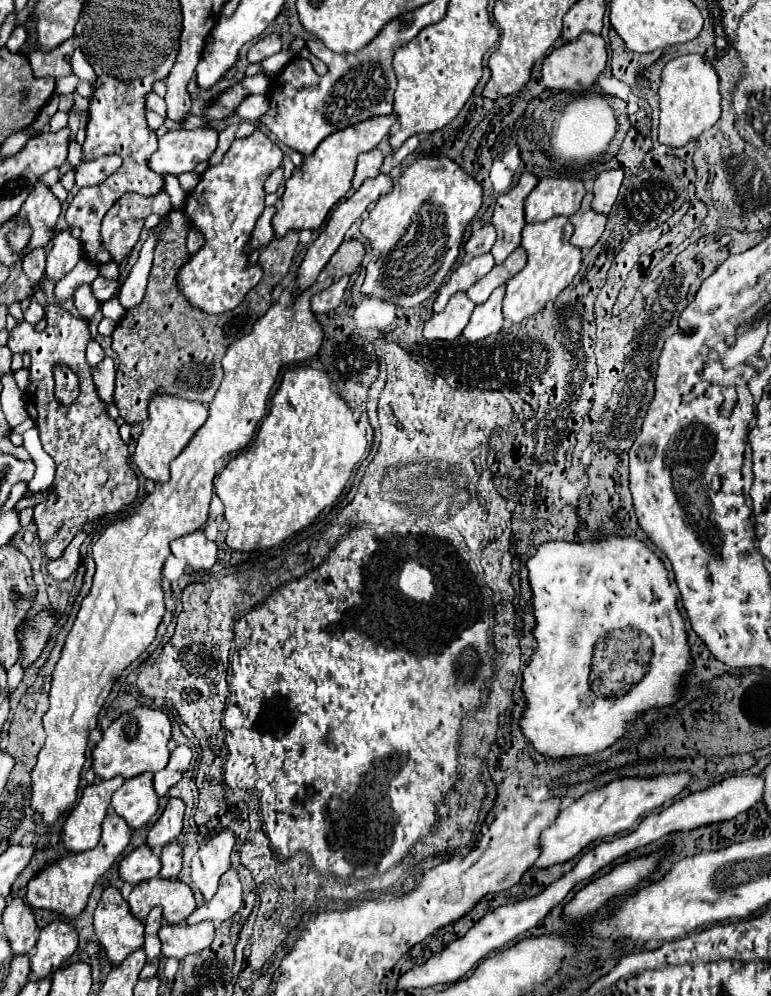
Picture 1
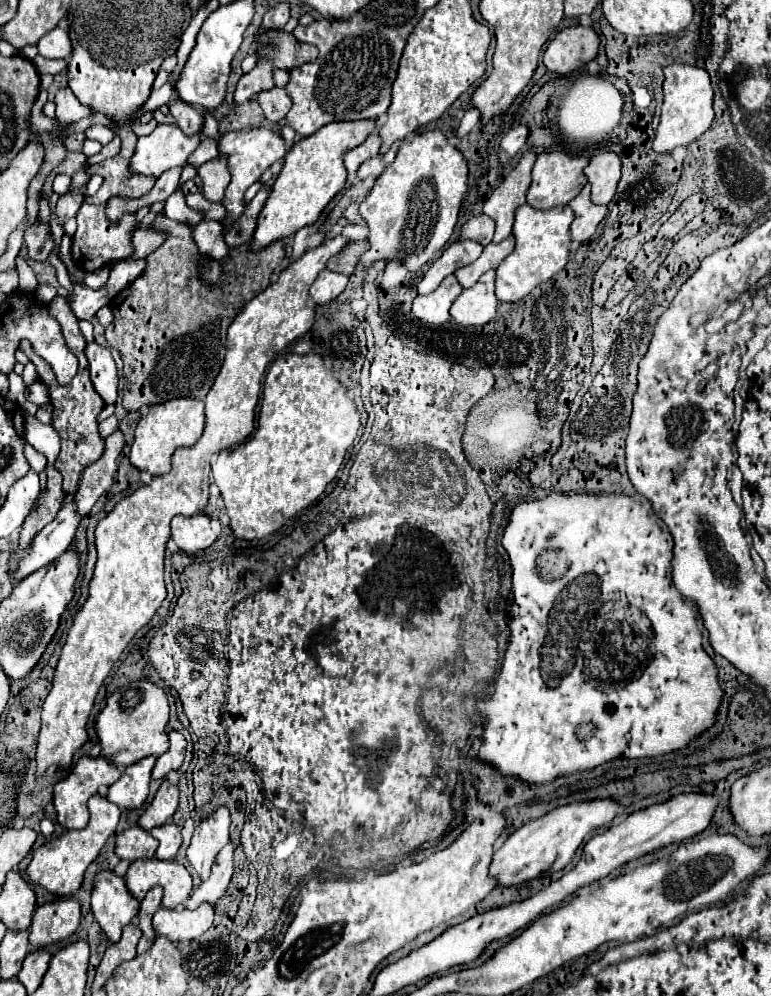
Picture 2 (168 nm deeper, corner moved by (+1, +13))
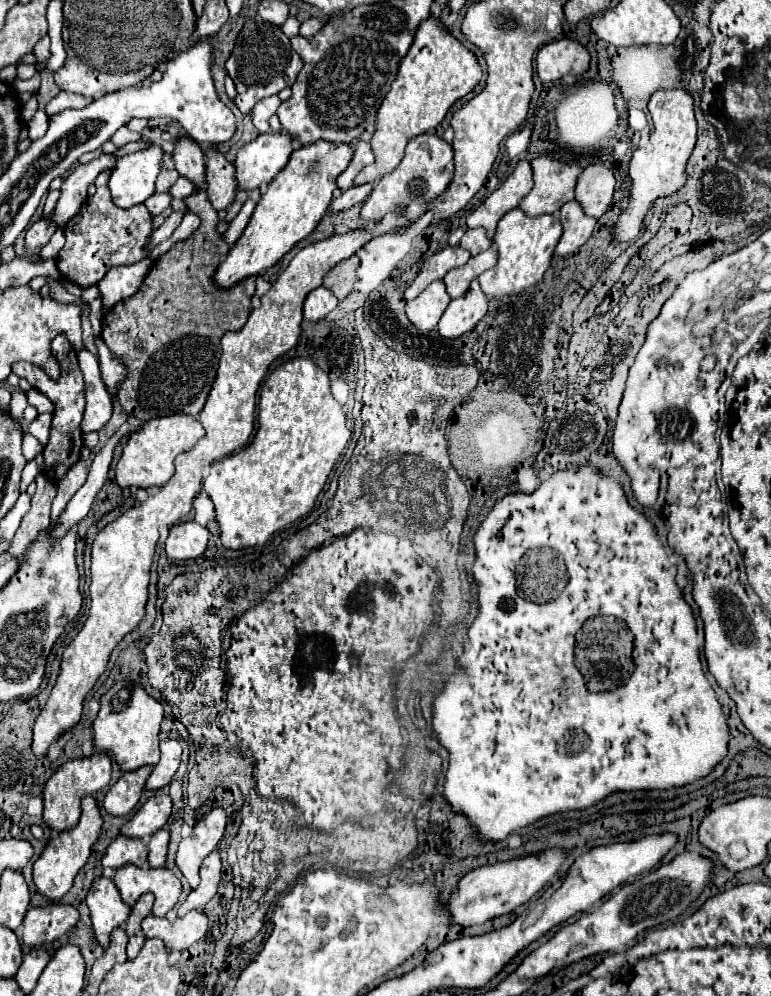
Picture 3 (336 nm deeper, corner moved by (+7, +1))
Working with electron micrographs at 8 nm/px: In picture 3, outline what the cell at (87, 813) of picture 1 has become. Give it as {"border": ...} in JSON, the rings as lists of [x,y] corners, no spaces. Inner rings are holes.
{"border":[[[92,753],[90,757],[72,759],[58,767],[58,771],[46,781],[44,787],[44,821],[50,829],[66,831],[68,827],[76,825],[76,819],[80,817],[80,799],[84,795],[94,795],[102,787],[110,783],[110,771],[112,761],[106,753]]]}

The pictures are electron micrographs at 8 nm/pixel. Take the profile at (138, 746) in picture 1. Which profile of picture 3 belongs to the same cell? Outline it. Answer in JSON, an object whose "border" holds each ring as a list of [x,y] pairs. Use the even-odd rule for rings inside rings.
{"border":[[[120,681],[114,683],[100,697],[100,711],[94,719],[94,745],[112,755],[122,771],[132,771],[142,765],[156,765],[160,759],[158,733],[164,717],[162,705],[152,699],[138,683]]]}

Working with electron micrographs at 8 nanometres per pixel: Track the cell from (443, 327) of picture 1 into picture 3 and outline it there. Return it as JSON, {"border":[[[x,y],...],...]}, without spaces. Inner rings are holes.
{"border":[[[432,281],[416,299],[406,301],[406,315],[420,331],[432,331],[444,309],[448,307],[450,297],[442,281]]]}

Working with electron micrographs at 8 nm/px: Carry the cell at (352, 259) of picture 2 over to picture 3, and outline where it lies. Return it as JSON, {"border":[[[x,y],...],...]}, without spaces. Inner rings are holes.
{"border":[[[352,255],[350,259],[346,259],[344,263],[338,263],[326,277],[324,277],[324,287],[330,289],[338,301],[342,301],[356,283],[356,269],[360,265],[360,259],[356,255]]]}

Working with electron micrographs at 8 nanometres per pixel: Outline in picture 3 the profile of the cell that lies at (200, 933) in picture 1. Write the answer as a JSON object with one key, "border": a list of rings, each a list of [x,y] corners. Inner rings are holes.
{"border":[[[190,911],[186,917],[176,917],[174,921],[148,915],[142,921],[142,931],[146,937],[162,939],[170,951],[184,951],[208,933],[208,919],[200,911]]]}

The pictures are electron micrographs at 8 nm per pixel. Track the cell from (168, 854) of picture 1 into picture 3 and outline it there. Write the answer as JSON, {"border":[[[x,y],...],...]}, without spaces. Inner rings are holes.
{"border":[[[168,829],[156,831],[148,841],[148,863],[150,867],[164,867],[166,863],[166,851],[168,851]]]}

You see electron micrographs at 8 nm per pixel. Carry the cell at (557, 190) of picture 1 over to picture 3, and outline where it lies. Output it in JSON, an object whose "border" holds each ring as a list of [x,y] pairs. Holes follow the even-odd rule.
{"border":[[[536,157],[530,163],[534,187],[518,205],[528,217],[556,213],[566,201],[574,199],[576,179],[582,173],[580,165],[562,163],[550,157]]]}

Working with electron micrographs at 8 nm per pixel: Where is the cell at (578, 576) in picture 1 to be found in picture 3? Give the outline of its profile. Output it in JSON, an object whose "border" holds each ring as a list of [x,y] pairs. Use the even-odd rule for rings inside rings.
{"border":[[[578,465],[578,467],[570,467],[570,469],[562,469],[562,471],[556,471],[550,479],[542,481],[540,487],[534,491],[534,493],[510,493],[506,495],[504,499],[498,499],[492,507],[492,511],[484,517],[484,521],[480,523],[480,527],[476,529],[474,533],[474,565],[472,565],[472,577],[474,577],[474,583],[478,585],[478,615],[476,619],[472,621],[472,625],[468,627],[466,635],[468,639],[464,641],[464,651],[462,655],[458,657],[458,669],[448,677],[448,681],[440,687],[440,691],[434,695],[434,701],[432,701],[432,731],[434,731],[434,737],[440,741],[440,745],[448,751],[448,769],[444,773],[444,783],[442,783],[442,797],[444,801],[452,807],[454,813],[460,813],[460,815],[466,815],[470,825],[474,827],[474,839],[476,841],[492,841],[492,843],[500,843],[508,837],[508,833],[520,829],[520,827],[528,827],[544,817],[550,817],[550,815],[556,815],[556,813],[566,813],[566,811],[580,811],[580,809],[588,809],[596,803],[600,803],[604,797],[608,797],[610,793],[614,791],[666,791],[666,789],[674,789],[674,787],[684,787],[688,783],[694,783],[706,775],[710,775],[714,771],[714,767],[726,757],[728,753],[728,741],[730,741],[730,727],[726,723],[726,717],[722,713],[722,707],[702,671],[702,663],[700,663],[700,631],[702,631],[702,623],[700,623],[700,617],[696,613],[696,605],[694,605],[694,599],[690,595],[690,583],[688,579],[682,579],[684,573],[680,573],[680,567],[678,567],[678,555],[672,553],[672,549],[660,539],[660,535],[656,533],[654,525],[644,517],[644,513],[640,513],[638,509],[634,509],[628,499],[626,499],[626,493],[624,493],[624,487],[622,483],[614,481],[612,477],[606,477],[600,469],[596,469],[594,465]],[[582,501],[582,503],[580,503]],[[582,509],[582,511],[580,511]],[[596,615],[612,615],[616,619],[622,619],[626,623],[626,627],[632,631],[634,635],[634,651],[632,651],[632,661],[634,661],[634,671],[630,673],[628,681],[612,691],[604,691],[604,693],[588,693],[588,691],[578,691],[574,684],[574,673],[576,673],[576,665],[574,665],[574,635],[576,631],[584,625],[586,619],[590,617],[596,617]],[[562,685],[568,685],[568,689],[562,693],[560,687]]]}

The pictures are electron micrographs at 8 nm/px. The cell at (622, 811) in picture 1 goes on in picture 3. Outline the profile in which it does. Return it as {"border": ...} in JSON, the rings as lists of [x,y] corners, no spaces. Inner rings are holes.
{"border":[[[552,849],[540,855],[528,855],[522,859],[486,865],[466,873],[458,881],[456,891],[450,895],[450,901],[446,905],[450,913],[450,925],[472,927],[472,925],[482,925],[486,921],[492,921],[500,915],[512,913],[516,907],[532,899],[552,879],[552,875],[560,869],[564,861],[566,855],[560,849]]]}

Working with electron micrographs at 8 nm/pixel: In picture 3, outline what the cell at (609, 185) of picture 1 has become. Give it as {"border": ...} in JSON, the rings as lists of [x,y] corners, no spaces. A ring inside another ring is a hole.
{"border":[[[604,163],[588,165],[578,177],[576,201],[582,205],[586,215],[600,219],[612,203],[614,185],[616,179],[610,167],[606,167]]]}

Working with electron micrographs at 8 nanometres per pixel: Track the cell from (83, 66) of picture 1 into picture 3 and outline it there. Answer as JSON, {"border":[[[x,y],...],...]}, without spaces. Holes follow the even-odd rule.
{"border":[[[40,39],[34,45],[34,55],[38,61],[46,61],[50,57],[50,39]]]}

